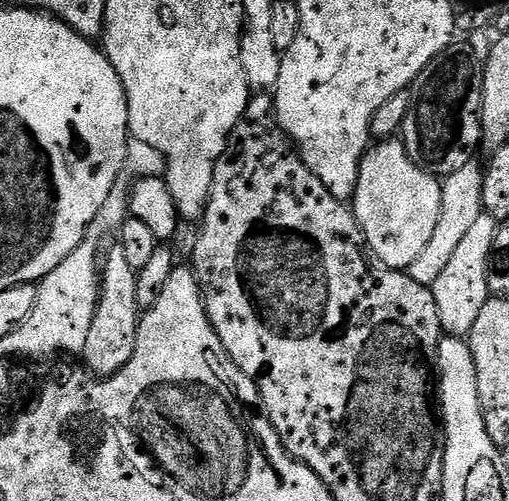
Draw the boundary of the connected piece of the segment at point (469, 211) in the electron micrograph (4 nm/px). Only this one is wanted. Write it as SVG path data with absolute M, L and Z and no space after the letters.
M477 161L464 164L464 168L456 168L456 172L445 175L442 182L442 211L440 220L436 226L436 232L432 232L432 240L428 240L428 248L412 260L409 268L409 276L421 286L433 287L434 282L440 279L440 274L448 265L448 260L456 253L460 240L471 230L472 224L484 213L482 205L482 189L486 179L483 167Z

